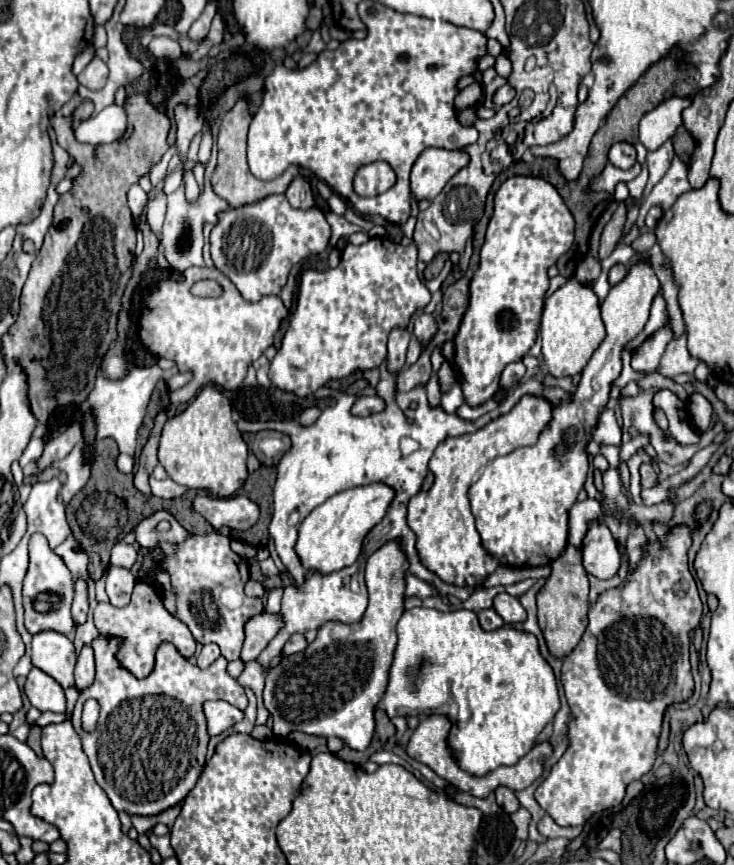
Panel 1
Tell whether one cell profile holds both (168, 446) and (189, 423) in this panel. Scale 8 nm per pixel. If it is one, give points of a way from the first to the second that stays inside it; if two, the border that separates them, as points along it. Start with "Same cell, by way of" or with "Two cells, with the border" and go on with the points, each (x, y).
Same cell, by way of (183, 439)

